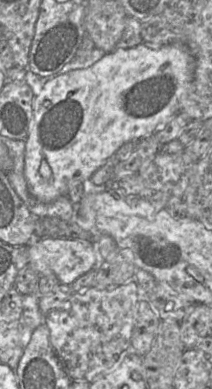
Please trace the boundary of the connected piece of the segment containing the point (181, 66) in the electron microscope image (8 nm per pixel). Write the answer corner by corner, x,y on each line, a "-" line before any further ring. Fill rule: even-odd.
141,43
132,48
115,48
106,53
93,65
71,70
63,74
55,74
44,85
40,93
33,98
33,117
30,131
25,140
24,176
29,193
43,203
52,202
60,196
67,195
72,189
73,181
89,182
92,175
108,160
113,159
115,152
126,142
143,139
154,134
163,124
167,123
179,112
179,104
184,99
194,75
195,57
190,49
181,43
171,43
160,47
147,46

